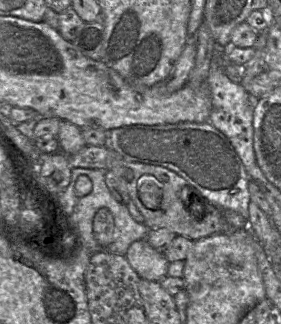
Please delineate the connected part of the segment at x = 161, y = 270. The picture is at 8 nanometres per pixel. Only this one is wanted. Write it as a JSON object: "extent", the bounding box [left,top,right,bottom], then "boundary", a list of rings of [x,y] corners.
{"extent":[125,239,169,282],"boundary":[[[146,239],[134,241],[125,255],[131,268],[144,280],[159,282],[167,276],[169,262]]]}

